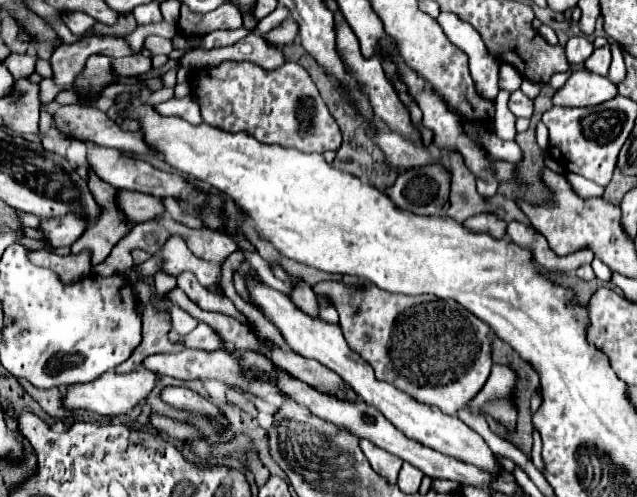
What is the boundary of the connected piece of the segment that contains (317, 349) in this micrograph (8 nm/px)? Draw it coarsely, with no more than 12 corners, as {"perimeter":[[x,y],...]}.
{"perimeter":[[266,284],[252,300],[294,352],[336,372],[408,438],[500,470],[458,416],[376,380],[338,324]]}

